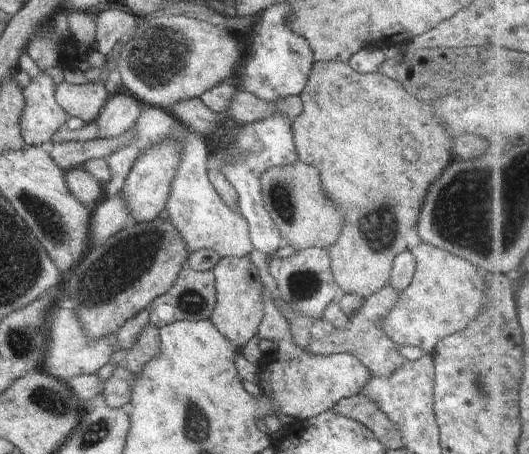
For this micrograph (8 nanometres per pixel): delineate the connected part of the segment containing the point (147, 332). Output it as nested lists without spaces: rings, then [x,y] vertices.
[[[149,323],[131,348],[130,354],[126,357],[128,359],[126,369],[134,376],[139,376],[143,367],[159,353],[161,343],[160,329]]]

